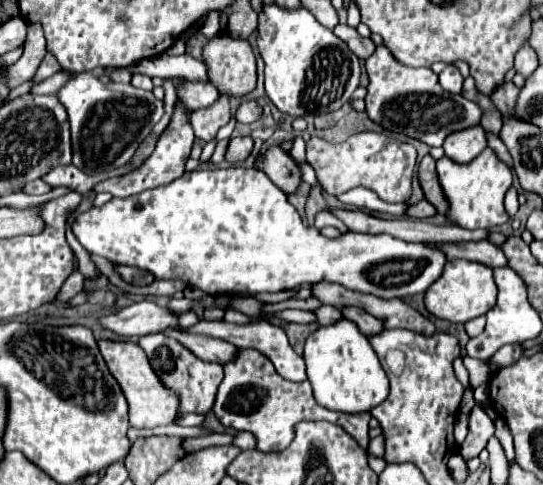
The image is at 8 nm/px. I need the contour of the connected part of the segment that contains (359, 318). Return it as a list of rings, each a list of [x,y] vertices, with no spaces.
[[[347,306],[347,308],[343,308],[341,312],[343,312],[345,318],[357,322],[359,330],[361,330],[365,336],[375,336],[375,334],[379,334],[379,332],[385,330],[385,324],[383,324],[379,318],[373,318],[371,314],[367,314],[367,312],[361,310],[361,308]]]

